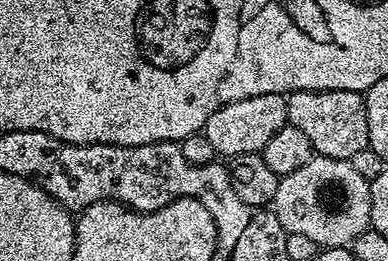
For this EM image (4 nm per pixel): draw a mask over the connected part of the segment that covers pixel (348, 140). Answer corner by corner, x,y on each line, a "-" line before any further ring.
301,90
286,93
286,97
288,125
298,128
309,138
315,154
350,161
357,150
369,147
369,118
364,93
353,90

